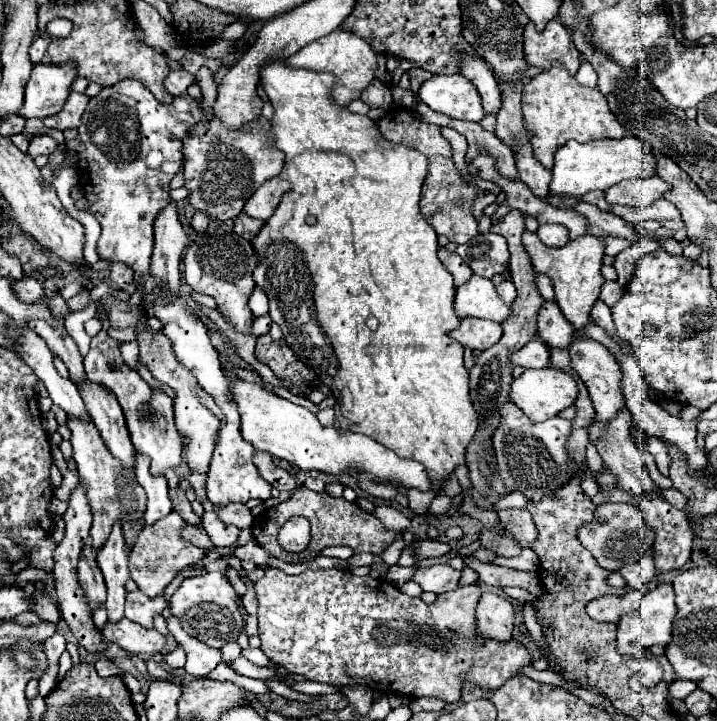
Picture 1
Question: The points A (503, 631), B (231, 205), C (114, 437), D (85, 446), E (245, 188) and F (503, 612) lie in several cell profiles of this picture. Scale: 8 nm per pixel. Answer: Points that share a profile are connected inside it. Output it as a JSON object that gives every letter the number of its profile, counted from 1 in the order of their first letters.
{"A":1,"B":2,"C":3,"D":4,"E":2,"F":1}

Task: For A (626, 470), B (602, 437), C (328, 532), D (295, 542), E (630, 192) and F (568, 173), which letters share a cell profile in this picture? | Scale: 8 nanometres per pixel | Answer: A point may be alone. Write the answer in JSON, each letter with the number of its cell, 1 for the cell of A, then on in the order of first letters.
{"A":1,"B":1,"C":2,"D":3,"E":4,"F":5}

